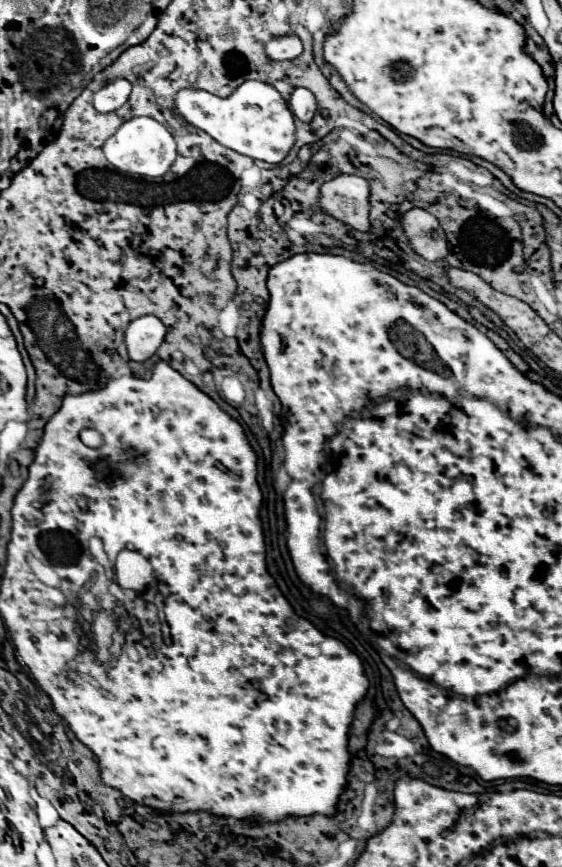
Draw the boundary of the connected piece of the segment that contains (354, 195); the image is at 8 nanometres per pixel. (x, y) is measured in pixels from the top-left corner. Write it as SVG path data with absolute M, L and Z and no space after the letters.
M339 174L325 182L319 206L355 230L369 230L369 182L361 176Z

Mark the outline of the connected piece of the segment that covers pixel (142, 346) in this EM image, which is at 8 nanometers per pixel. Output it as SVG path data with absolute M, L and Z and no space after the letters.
M141 316L133 320L125 330L125 344L127 344L129 358L133 362L149 360L163 344L165 332L167 330L163 322L155 316Z

